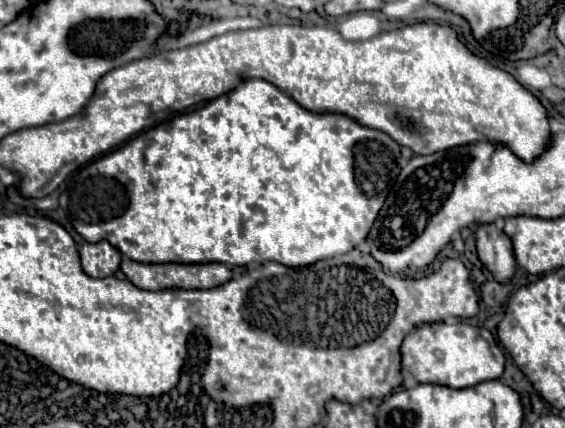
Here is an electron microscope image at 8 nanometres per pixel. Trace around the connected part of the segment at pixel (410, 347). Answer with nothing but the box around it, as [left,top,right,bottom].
[402,323,506,389]

